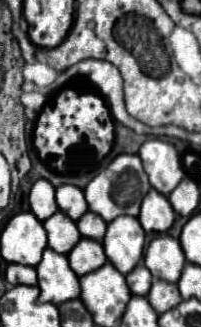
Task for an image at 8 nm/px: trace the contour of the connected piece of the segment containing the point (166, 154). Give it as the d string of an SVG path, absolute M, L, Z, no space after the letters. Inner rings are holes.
M147 140L139 148L143 168L149 176L149 182L161 194L169 194L183 178L183 166L177 148L167 140Z

